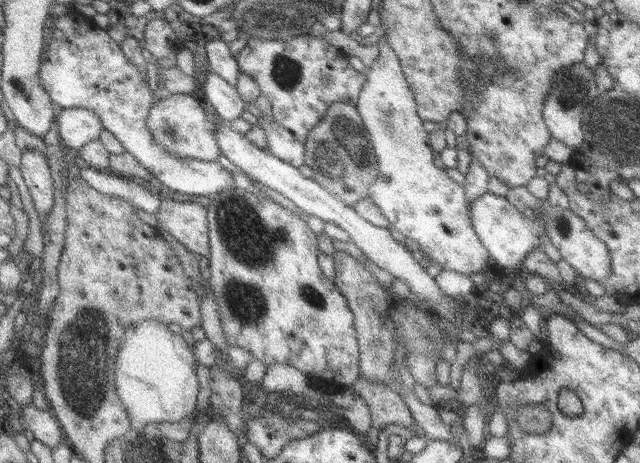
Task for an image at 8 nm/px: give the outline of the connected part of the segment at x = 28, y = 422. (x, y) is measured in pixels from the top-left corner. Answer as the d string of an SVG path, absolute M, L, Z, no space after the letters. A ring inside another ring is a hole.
M33 405L21 406L20 420L22 429L32 433L34 440L43 443L46 447L54 447L58 442L64 441L61 427L56 418L48 410L38 410Z

